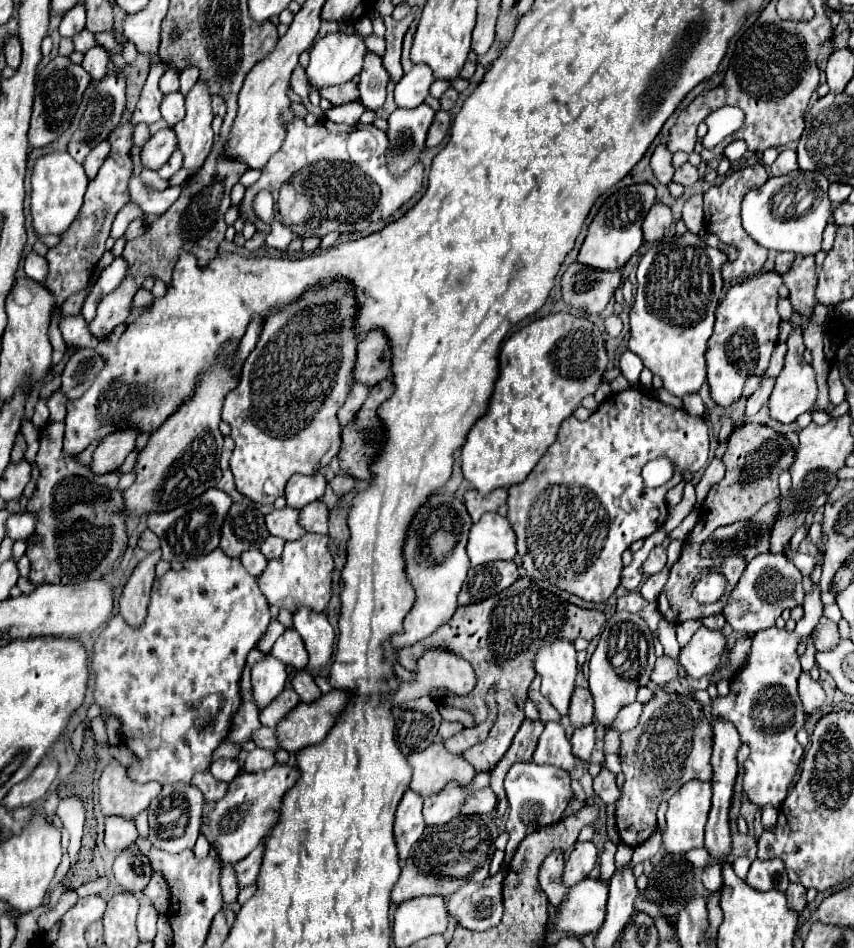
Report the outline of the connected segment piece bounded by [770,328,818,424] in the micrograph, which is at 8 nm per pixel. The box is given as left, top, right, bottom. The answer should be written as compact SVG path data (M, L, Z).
M794 328L794 332L788 338L788 354L786 354L786 362L784 362L784 370L780 372L780 376L776 378L776 386L772 390L770 396L770 416L782 424L790 424L794 422L800 414L812 410L816 396L818 396L818 386L816 386L816 372L812 368L812 364L804 362L802 352L804 352L804 342L802 342L802 330Z

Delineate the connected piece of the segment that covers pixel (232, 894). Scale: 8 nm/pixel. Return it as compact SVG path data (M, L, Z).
M224 864L224 868L222 868L222 876L220 876L220 886L222 886L224 902L226 902L226 904L234 904L236 898L238 898L238 892L240 892L240 886L238 886L238 880L236 880L234 866Z

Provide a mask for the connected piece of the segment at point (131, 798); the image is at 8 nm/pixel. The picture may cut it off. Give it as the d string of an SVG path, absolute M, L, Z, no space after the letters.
M112 760L98 782L100 788L100 808L104 816L120 814L126 818L136 818L140 812L148 808L152 798L160 794L162 786L156 782L148 784L138 784L128 778L126 768L118 762Z

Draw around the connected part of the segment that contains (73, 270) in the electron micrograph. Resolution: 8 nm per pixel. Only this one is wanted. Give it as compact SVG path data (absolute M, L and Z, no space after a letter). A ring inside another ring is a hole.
M126 122L118 126L110 136L108 136L112 150L98 170L96 178L90 180L86 196L84 196L84 206L78 214L78 218L72 222L72 226L64 232L62 242L56 248L50 248L46 254L50 272L44 282L44 286L54 294L56 306L60 306L68 296L74 292L82 290L88 284L88 278L92 274L92 268L98 264L98 260L104 254L104 242L110 236L110 226L114 216L122 206L128 202L128 178L132 174L132 162L130 162L130 146L132 146L132 126Z

